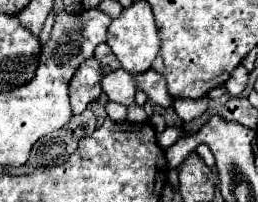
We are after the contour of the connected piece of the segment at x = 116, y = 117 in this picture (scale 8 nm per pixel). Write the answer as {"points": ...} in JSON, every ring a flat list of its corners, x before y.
{"points":[[109,103,105,109,107,109,109,119,113,119,113,121,125,121,125,119,127,119,127,107,125,107,125,105]]}

